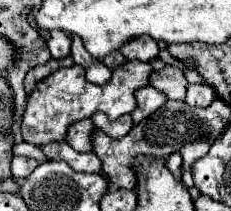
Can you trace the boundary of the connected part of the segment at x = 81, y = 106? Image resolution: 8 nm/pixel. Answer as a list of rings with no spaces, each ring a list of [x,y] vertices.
[[[127,62],[125,66],[113,70],[113,78],[107,86],[95,86],[87,82],[85,70],[81,66],[75,64],[71,68],[61,68],[59,72],[51,74],[51,78],[39,82],[39,86],[29,96],[29,104],[23,112],[23,122],[21,122],[23,140],[39,146],[51,142],[65,142],[69,126],[73,126],[83,118],[91,118],[95,112],[107,114],[109,120],[133,112],[135,108],[133,92],[139,86],[149,84],[149,74],[151,74],[151,64]]]

